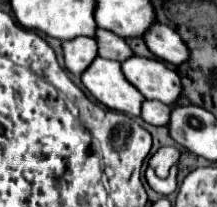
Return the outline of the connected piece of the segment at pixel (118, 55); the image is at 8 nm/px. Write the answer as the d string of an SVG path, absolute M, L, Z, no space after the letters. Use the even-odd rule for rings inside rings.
M97 28L97 44L99 44L99 56L109 58L109 60L123 62L123 60L131 58L131 54L133 54L129 44L121 36L117 36L109 30L103 30L103 28Z

